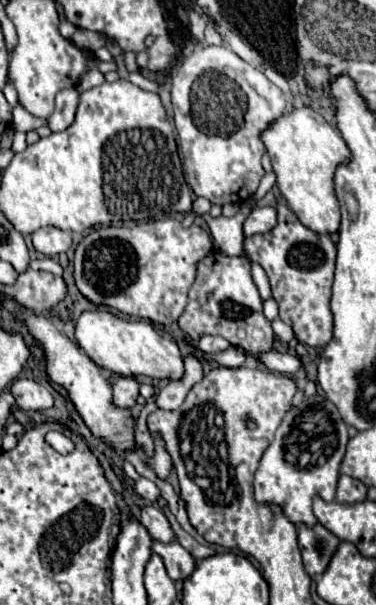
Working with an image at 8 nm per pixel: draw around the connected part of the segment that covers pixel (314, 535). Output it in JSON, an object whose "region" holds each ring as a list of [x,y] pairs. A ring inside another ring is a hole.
{"region":[[[316,524],[314,528],[298,526],[298,546],[306,572],[310,574],[310,578],[316,578],[326,570],[332,554],[336,552],[338,538],[322,524]]]}

